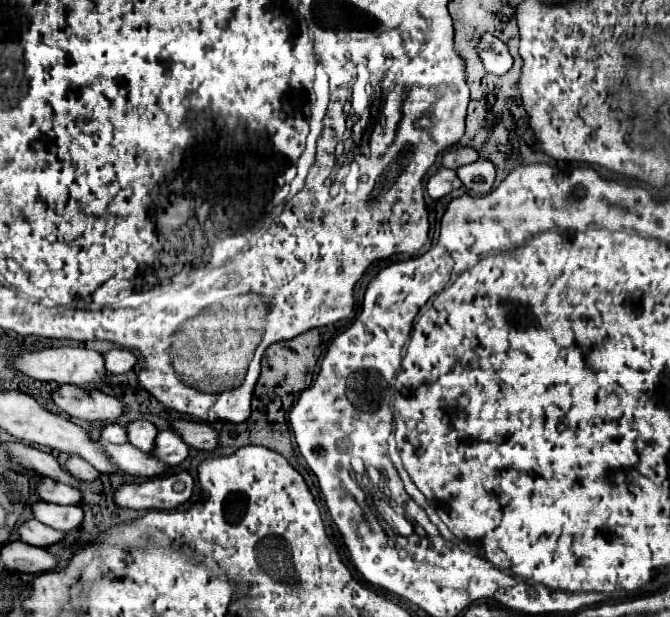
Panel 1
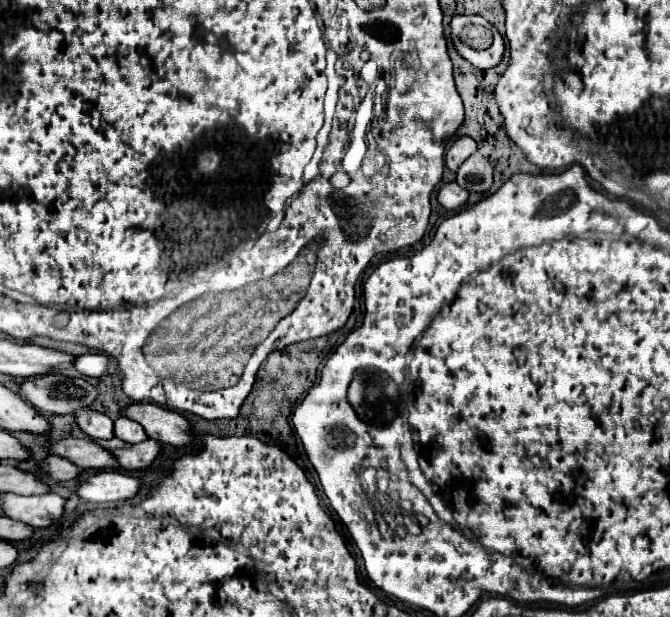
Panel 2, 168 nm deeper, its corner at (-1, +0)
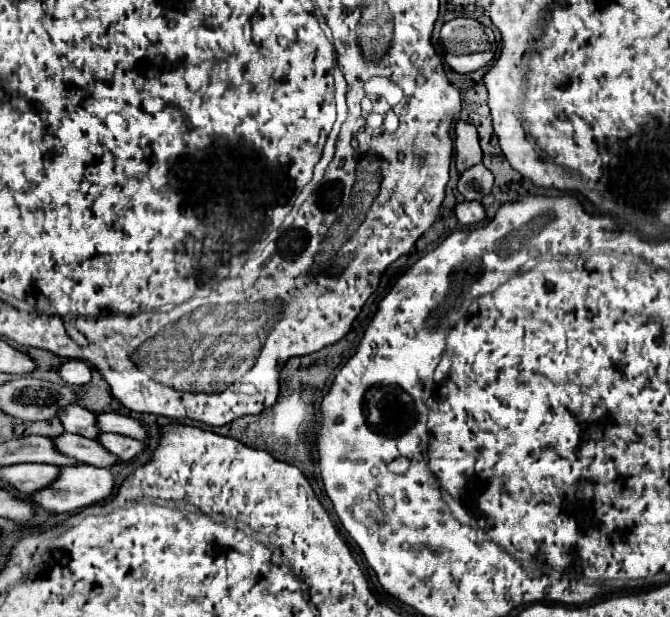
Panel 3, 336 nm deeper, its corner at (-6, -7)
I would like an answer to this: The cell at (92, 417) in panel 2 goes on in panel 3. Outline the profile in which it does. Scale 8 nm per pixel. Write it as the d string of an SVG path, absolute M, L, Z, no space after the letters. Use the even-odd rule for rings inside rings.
M70 405L64 407L62 415L58 415L64 429L70 433L78 433L78 435L86 435L88 439L98 439L98 435L102 433L98 427L98 419L96 413L88 411L82 405Z

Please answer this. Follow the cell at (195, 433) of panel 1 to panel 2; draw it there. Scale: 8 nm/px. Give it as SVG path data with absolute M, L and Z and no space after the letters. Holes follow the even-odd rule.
M133 402L121 412L121 416L139 422L147 432L147 436L157 442L171 446L187 446L191 442L191 432L189 432L191 426L177 412L147 402Z

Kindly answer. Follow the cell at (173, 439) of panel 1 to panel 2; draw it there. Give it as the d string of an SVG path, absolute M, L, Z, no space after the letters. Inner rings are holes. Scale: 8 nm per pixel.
M147 438L145 442L139 444L127 444L123 440L95 440L99 446L103 446L105 450L109 450L119 466L127 468L127 470L137 470L137 468L145 468L153 462L153 458L157 458L157 454L161 452L161 444Z

